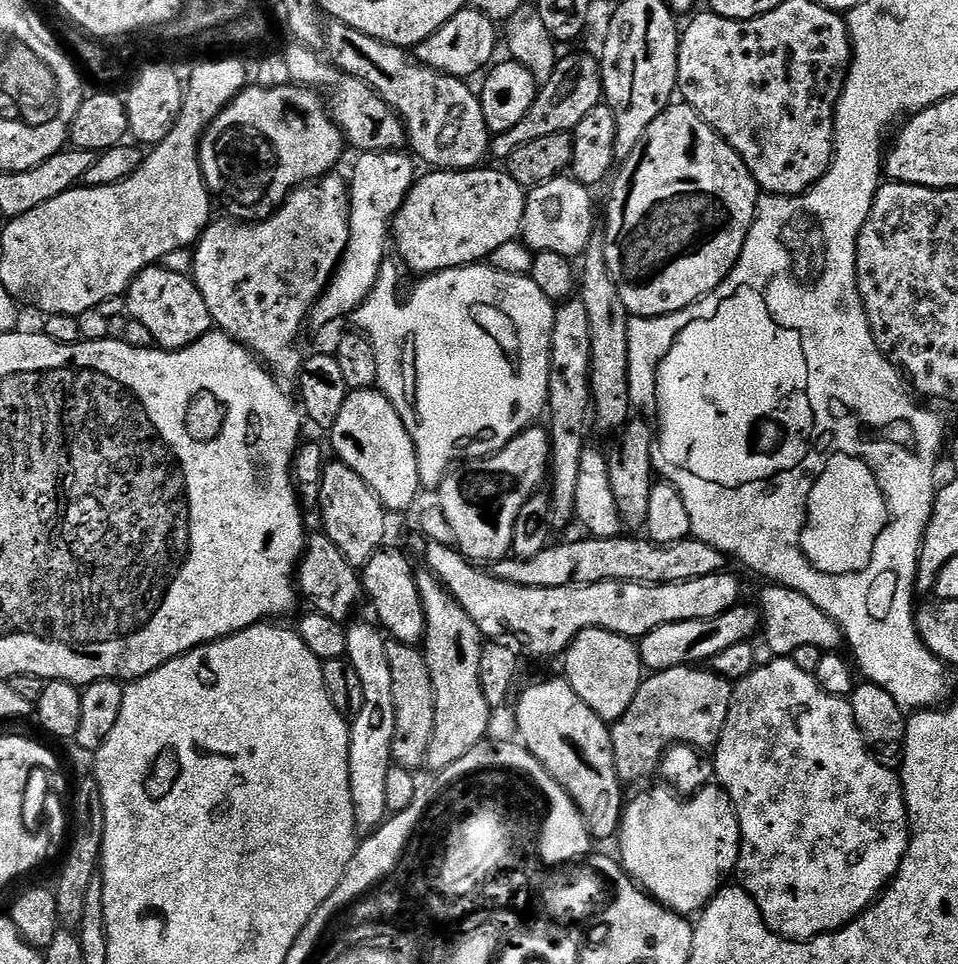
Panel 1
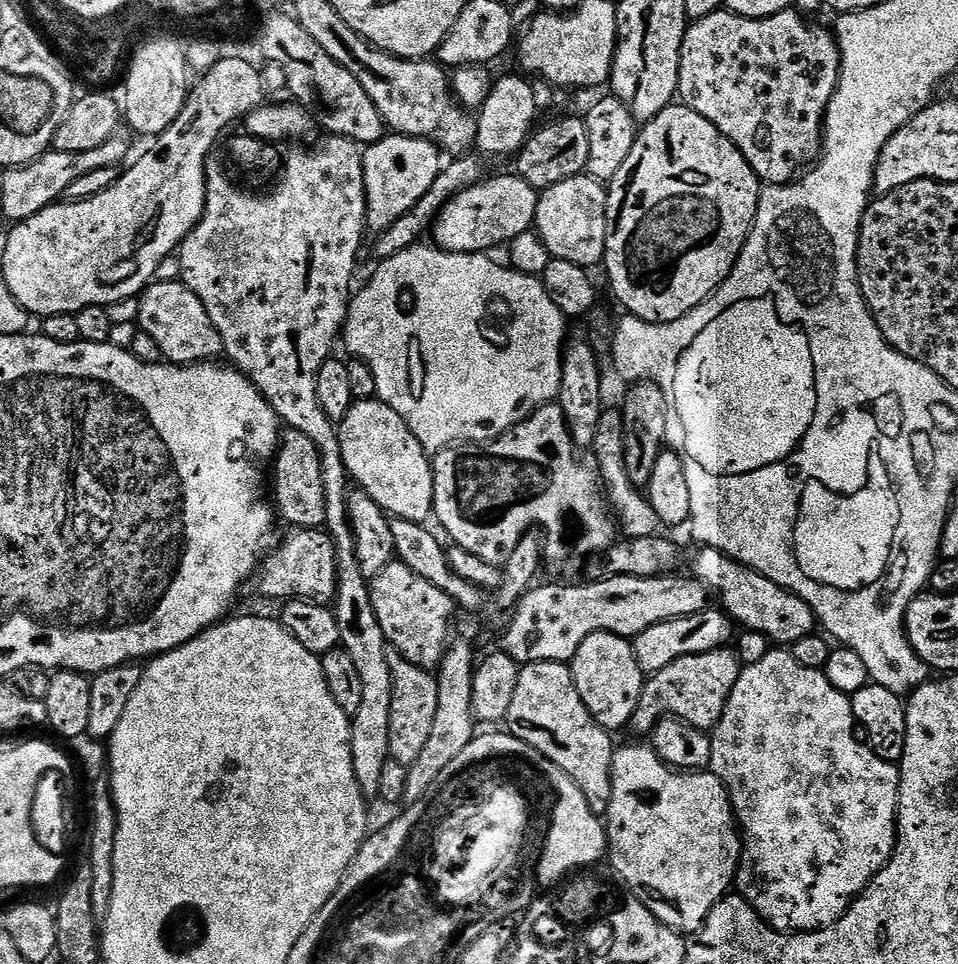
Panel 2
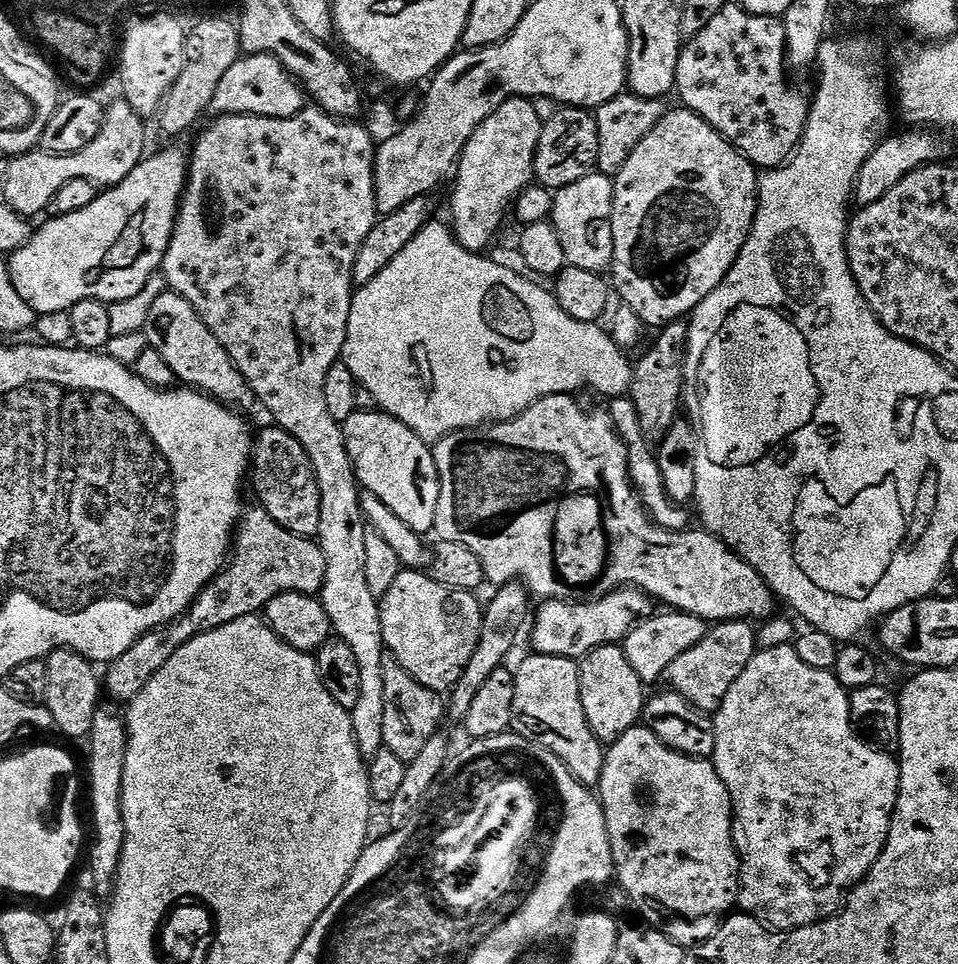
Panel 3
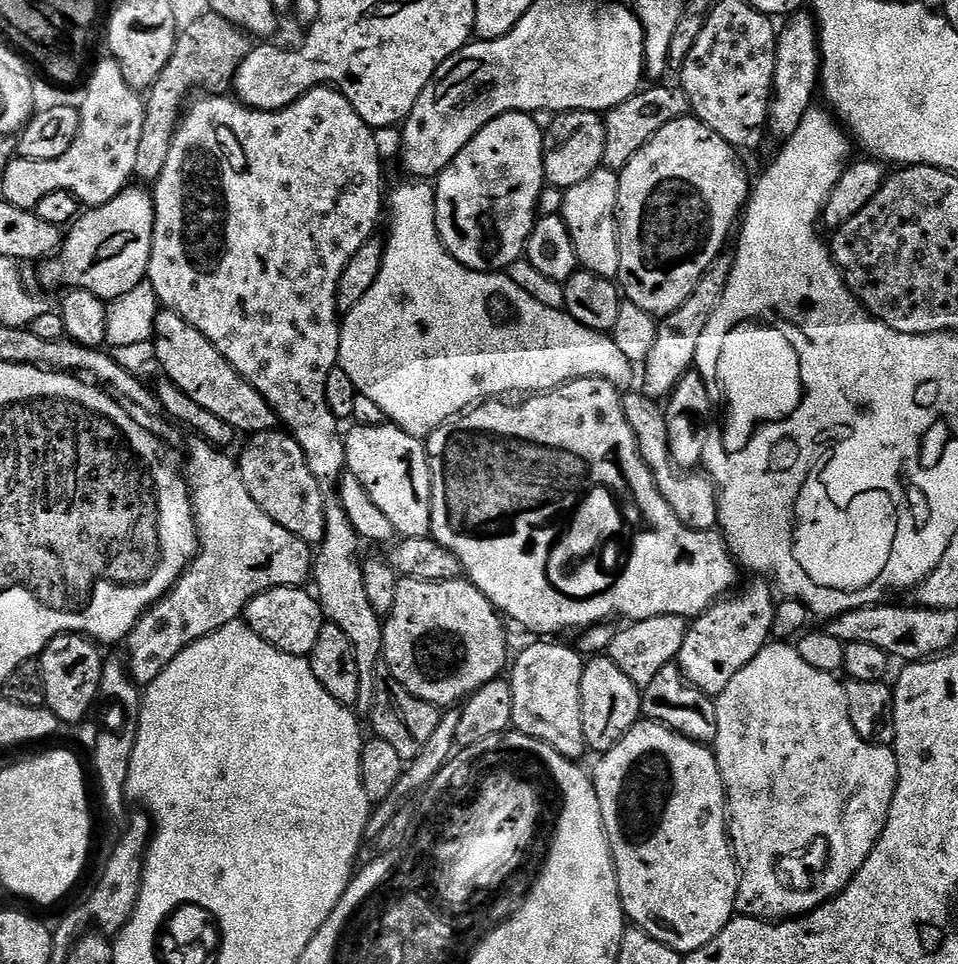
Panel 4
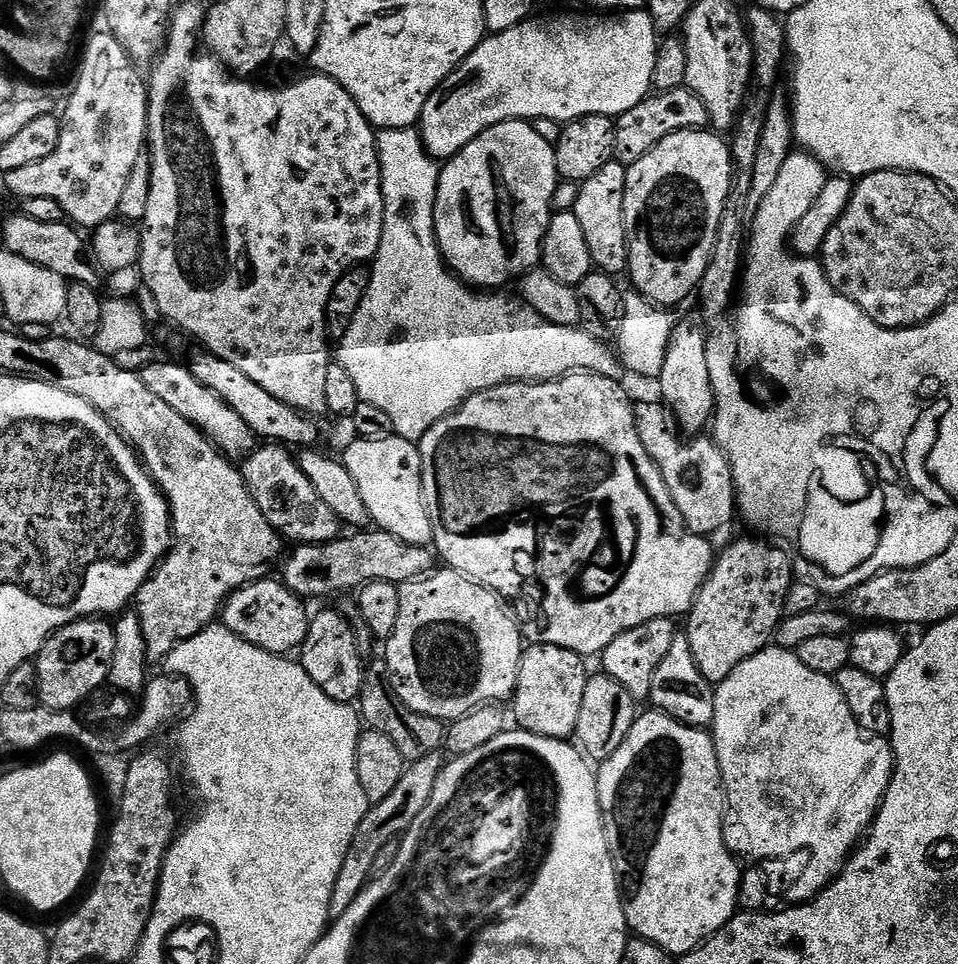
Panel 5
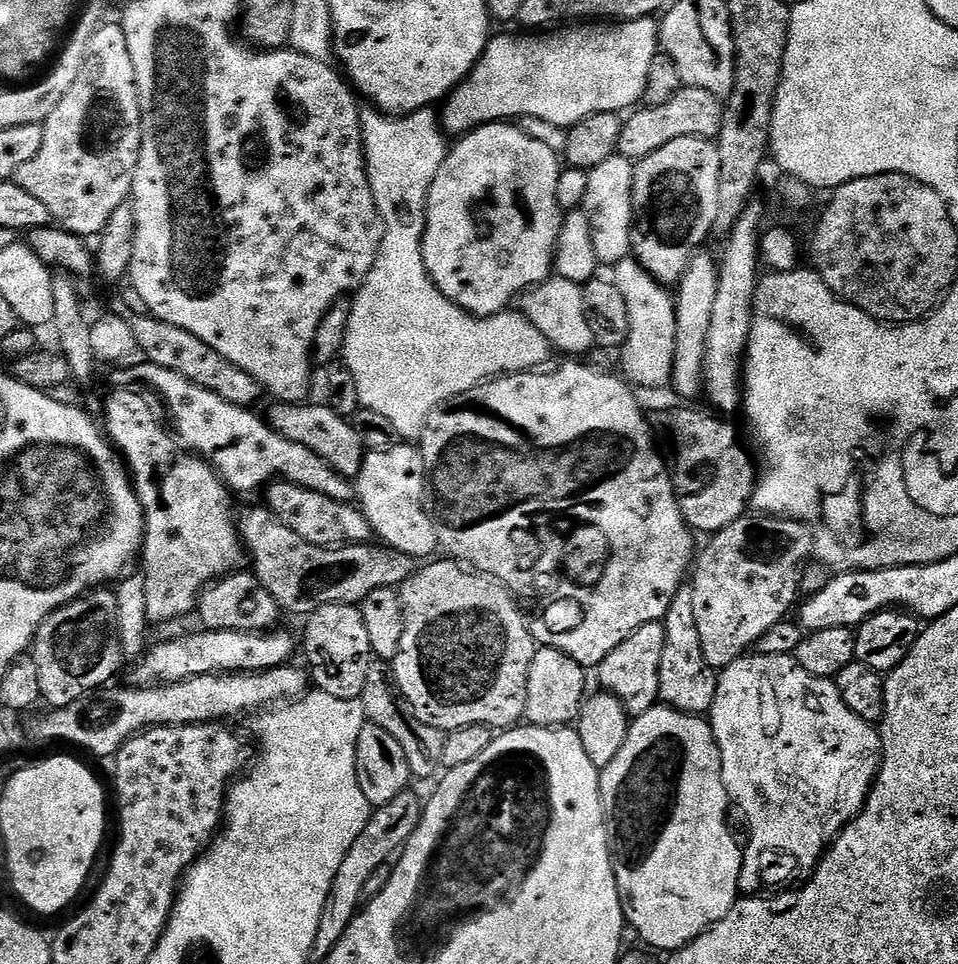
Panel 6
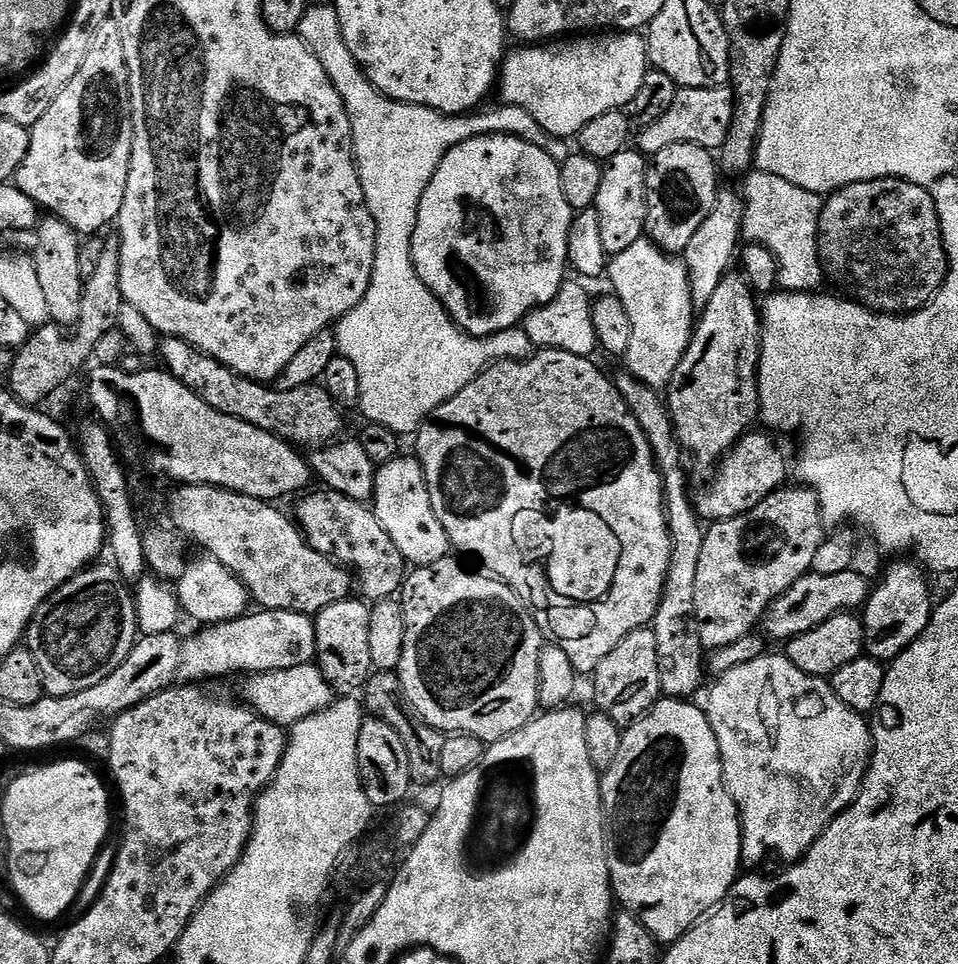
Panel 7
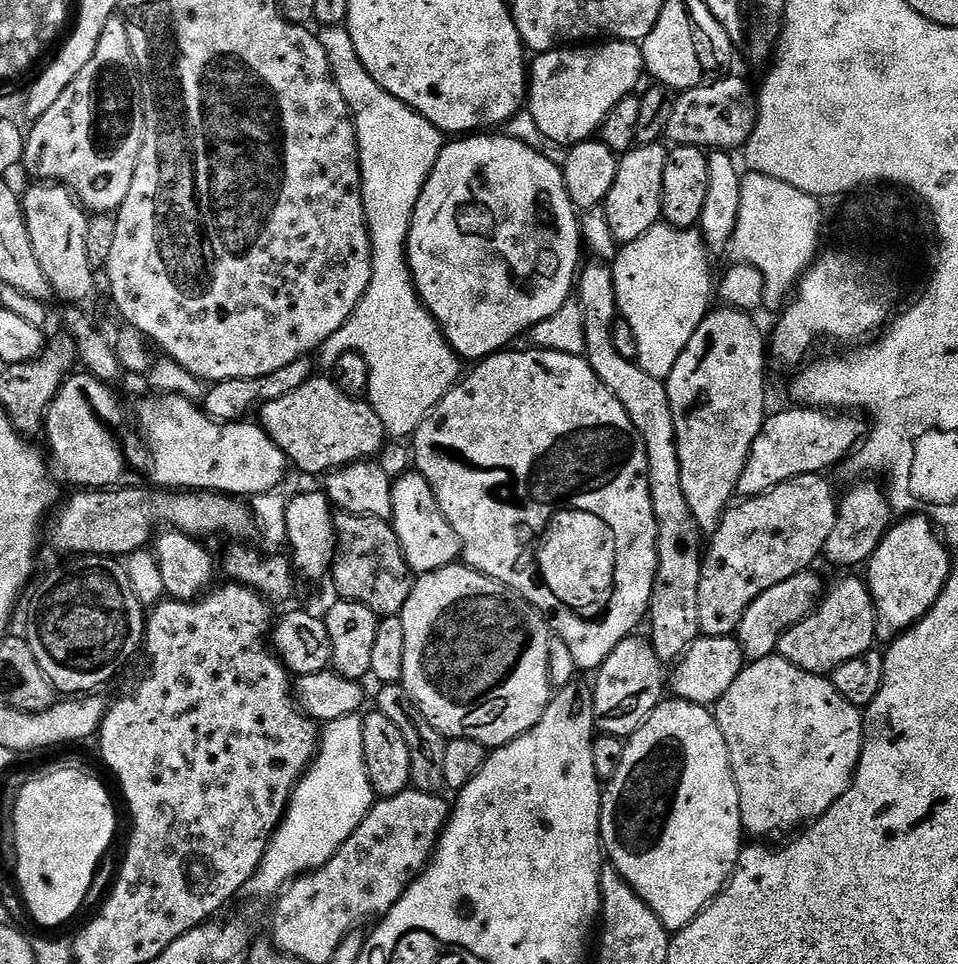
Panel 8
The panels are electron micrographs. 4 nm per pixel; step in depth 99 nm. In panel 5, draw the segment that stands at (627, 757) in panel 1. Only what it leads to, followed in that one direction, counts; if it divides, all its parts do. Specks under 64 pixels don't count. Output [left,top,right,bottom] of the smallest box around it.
[686,538,794,686]

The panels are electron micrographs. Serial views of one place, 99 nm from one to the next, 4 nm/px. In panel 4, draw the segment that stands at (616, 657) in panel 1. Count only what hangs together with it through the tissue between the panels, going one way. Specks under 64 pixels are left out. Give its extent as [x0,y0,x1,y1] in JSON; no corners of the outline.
[580,654,642,754]

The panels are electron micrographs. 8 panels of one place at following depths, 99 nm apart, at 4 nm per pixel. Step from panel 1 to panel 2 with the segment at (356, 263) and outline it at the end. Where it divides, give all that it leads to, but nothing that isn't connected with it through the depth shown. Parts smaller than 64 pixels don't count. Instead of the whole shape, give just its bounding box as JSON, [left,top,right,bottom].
[364,135,442,233]

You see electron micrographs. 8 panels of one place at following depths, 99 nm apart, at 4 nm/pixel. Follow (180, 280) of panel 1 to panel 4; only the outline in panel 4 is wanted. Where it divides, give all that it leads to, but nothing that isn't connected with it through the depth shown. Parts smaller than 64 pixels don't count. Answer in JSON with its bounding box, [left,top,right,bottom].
[152,310,278,434]

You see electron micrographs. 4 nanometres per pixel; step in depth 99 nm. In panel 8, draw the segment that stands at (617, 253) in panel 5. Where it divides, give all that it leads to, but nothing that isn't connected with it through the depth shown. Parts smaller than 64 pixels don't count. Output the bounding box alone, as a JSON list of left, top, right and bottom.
[603,143,669,246]

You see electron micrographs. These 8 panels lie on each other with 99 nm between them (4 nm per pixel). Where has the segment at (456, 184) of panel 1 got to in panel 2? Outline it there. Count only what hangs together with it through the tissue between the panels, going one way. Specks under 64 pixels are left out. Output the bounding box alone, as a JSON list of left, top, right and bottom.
[434,175,540,253]

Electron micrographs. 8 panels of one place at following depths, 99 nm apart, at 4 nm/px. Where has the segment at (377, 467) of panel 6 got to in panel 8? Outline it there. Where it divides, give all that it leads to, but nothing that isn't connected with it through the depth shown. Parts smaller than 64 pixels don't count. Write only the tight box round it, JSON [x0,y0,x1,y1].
[392,470,461,573]

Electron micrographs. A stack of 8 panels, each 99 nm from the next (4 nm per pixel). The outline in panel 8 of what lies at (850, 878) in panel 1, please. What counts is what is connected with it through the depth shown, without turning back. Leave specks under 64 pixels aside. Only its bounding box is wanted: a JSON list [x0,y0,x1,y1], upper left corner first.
[714,654,864,838]

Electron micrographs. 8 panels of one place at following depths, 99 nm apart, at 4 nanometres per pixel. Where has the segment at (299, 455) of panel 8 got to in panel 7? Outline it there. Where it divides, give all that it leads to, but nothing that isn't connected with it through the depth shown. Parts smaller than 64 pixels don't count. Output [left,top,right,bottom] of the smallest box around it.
[159,336,345,450]

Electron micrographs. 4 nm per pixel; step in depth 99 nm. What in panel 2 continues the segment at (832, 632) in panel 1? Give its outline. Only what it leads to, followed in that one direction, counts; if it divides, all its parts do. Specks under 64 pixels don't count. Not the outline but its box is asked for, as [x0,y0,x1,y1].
[695,547,817,646]

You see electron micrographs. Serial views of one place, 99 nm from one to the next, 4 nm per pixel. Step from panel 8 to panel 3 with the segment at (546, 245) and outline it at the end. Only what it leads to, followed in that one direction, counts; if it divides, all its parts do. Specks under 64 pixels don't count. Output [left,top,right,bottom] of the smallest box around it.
[450,96,544,253]

